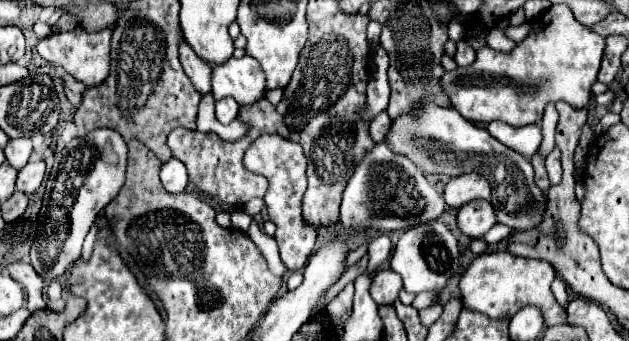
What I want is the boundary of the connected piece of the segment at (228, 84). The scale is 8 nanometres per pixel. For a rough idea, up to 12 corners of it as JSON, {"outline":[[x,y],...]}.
{"outline":[[251,56],[213,68],[213,96],[251,106],[265,74]]}

